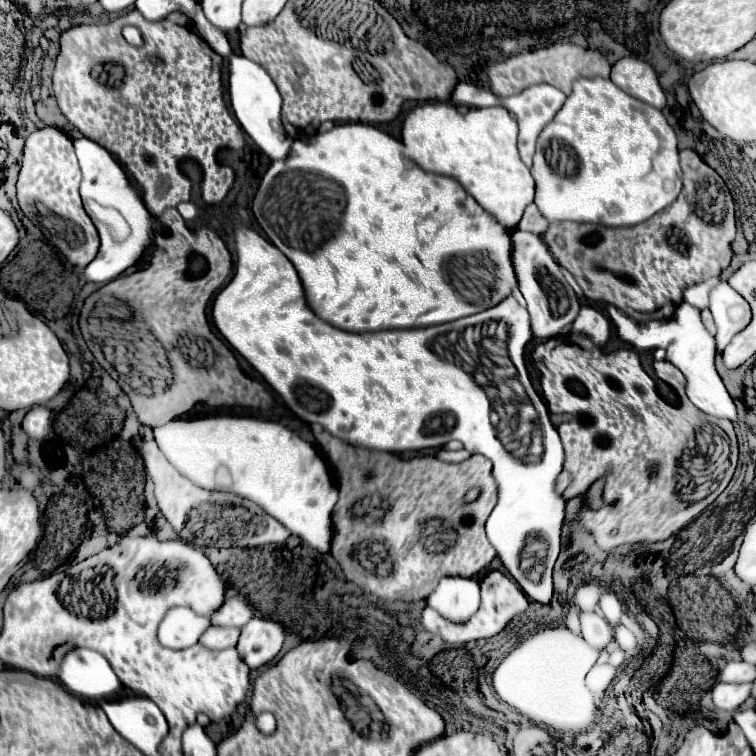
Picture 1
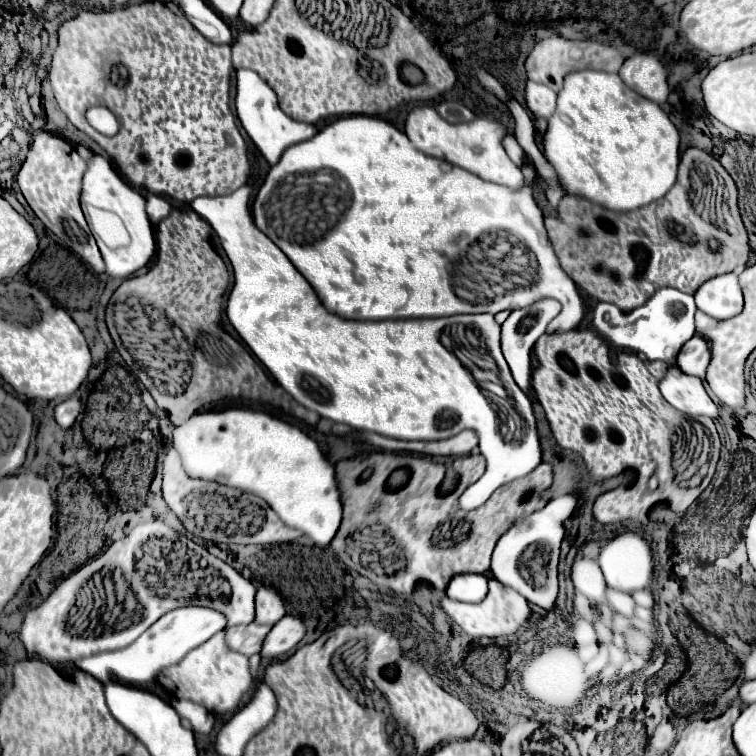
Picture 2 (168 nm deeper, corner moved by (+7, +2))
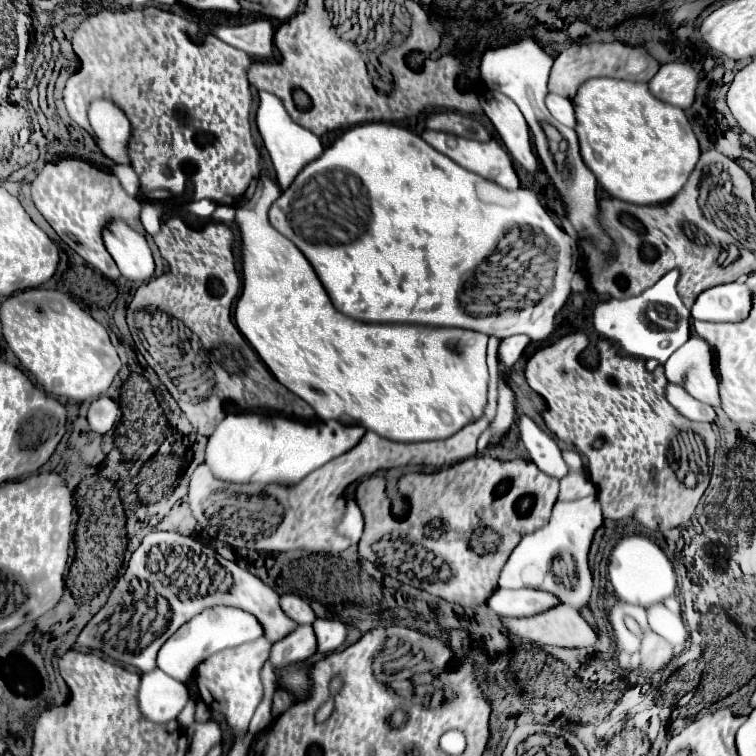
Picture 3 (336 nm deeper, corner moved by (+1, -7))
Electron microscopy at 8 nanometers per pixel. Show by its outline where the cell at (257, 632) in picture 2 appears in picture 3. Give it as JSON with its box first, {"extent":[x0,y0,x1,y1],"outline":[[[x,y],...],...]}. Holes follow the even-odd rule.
{"extent":[269,626,315,670],"outline":[[[297,626],[287,638],[281,638],[269,648],[269,658],[271,666],[275,670],[281,670],[289,664],[297,664],[309,656],[315,654],[315,634],[313,628],[307,626]]]}

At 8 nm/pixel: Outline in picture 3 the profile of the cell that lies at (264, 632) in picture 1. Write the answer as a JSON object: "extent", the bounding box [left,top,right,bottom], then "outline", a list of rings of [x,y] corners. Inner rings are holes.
{"extent":[313,620,347,654],"outline":[[[315,620],[313,630],[317,636],[317,654],[327,654],[337,650],[345,636],[347,636],[347,626],[339,620]]]}

